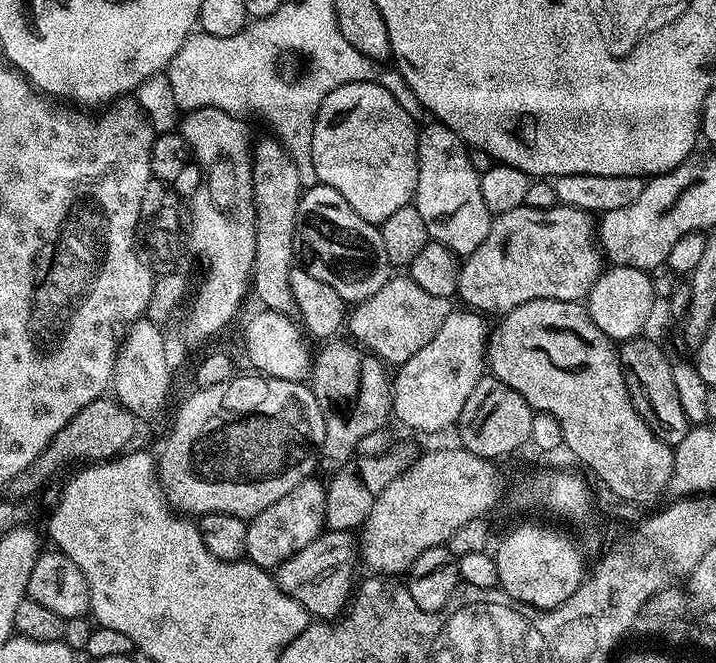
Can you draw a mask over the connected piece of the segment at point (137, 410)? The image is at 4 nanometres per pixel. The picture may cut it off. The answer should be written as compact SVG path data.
M146 316L134 321L125 331L127 334L122 338L112 367L110 388L117 403L142 420L161 410L170 390L170 350L161 331L163 329Z

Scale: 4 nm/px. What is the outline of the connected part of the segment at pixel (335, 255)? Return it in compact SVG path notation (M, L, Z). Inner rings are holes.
M319 182L307 189L298 202L292 250L298 257L299 267L314 274L314 278L321 282L328 283L333 290L338 290L338 294L346 302L359 302L378 294L378 290L382 290L384 283L390 279L390 265L386 249L382 246L379 227L354 214L354 206L350 206L350 202L346 202L346 198L338 194L338 190Z

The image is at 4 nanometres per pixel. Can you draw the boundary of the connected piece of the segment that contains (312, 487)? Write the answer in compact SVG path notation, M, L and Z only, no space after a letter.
M309 478L298 482L290 494L278 498L274 506L266 506L262 514L248 520L246 530L246 550L244 556L265 570L275 570L286 558L298 554L302 546L310 546L314 538L318 538L325 531L324 511L326 510L327 487L319 484L316 478Z

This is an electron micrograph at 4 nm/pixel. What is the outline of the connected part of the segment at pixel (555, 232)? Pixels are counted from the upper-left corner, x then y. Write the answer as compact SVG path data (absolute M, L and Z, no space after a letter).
M562 203L555 208L515 208L495 217L486 234L486 242L469 256L463 257L456 291L469 309L481 314L500 311L507 314L526 302L535 300L583 301L594 286L606 260L598 239L598 224L593 213L583 212Z

